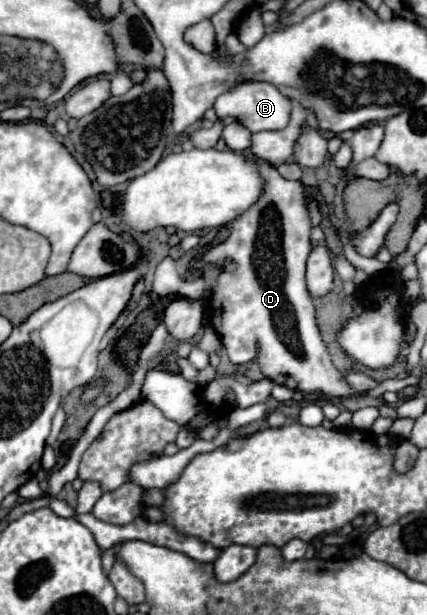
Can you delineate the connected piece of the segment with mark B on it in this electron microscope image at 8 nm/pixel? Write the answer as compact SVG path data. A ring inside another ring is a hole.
M242 82L240 86L224 92L216 98L214 110L218 118L234 118L242 126L246 126L250 132L262 132L262 130L284 130L290 122L292 112L292 100L284 96L274 84L270 82Z

